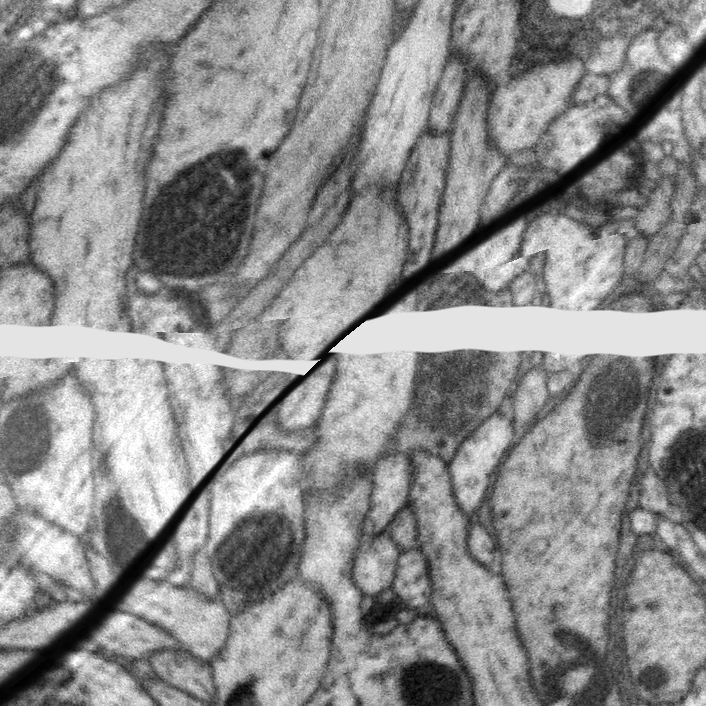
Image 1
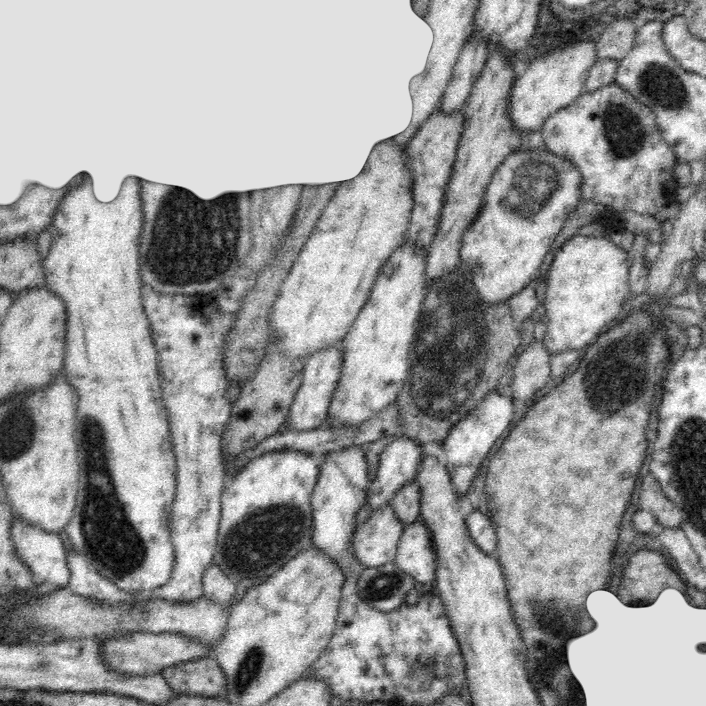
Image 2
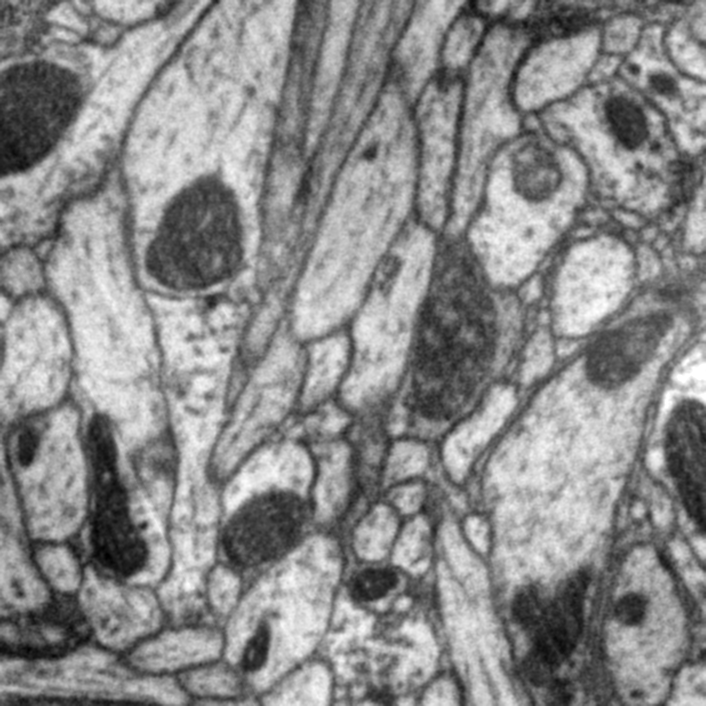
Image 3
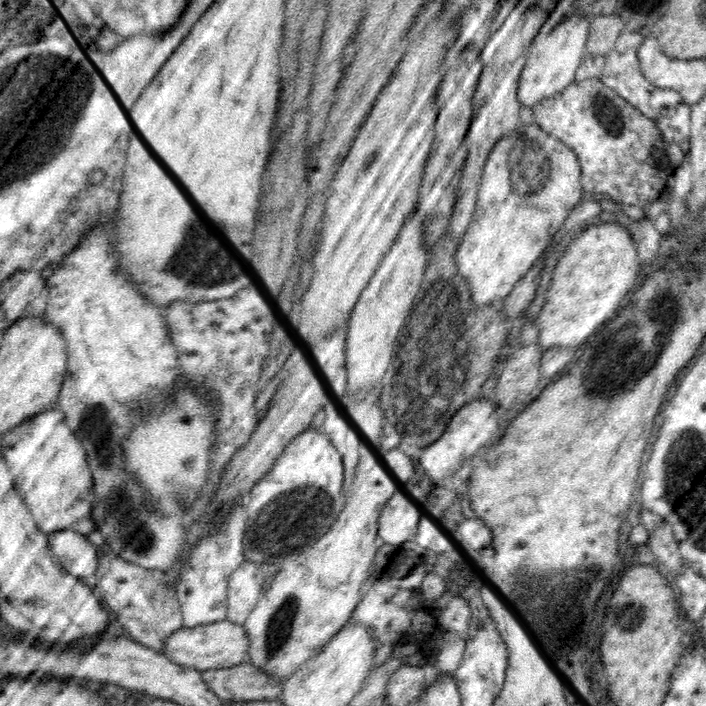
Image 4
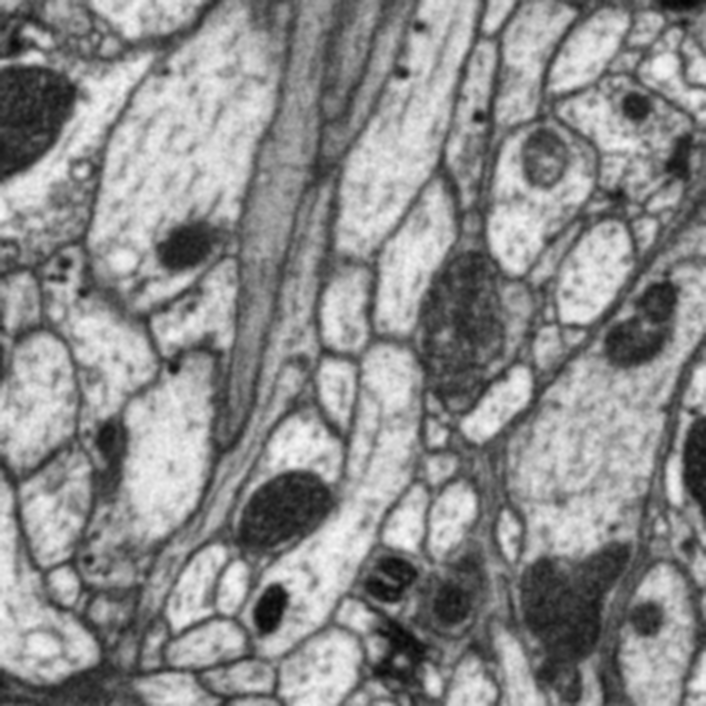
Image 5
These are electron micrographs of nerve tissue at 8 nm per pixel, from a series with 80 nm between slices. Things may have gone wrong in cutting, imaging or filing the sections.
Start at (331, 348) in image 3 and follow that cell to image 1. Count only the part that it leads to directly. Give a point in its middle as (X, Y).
(301, 403)

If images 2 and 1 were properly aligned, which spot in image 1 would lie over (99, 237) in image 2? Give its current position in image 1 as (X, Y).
(86, 224)

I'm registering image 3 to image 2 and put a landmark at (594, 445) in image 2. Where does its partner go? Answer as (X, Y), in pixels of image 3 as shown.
(589, 431)

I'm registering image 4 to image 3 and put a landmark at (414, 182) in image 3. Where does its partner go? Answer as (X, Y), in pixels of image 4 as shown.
(407, 203)

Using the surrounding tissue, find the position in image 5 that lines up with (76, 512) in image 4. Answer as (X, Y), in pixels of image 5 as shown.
(75, 541)

